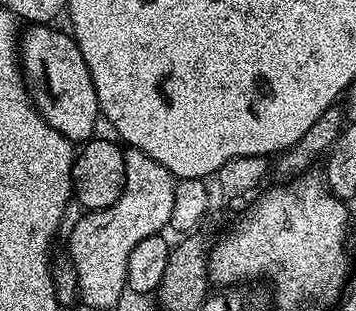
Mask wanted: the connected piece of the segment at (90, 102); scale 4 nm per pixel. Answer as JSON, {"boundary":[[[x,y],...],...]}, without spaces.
{"boundary":[[[36,24],[27,27],[20,36],[20,63],[22,75],[26,81],[26,91],[34,101],[34,109],[41,114],[44,122],[52,126],[60,134],[64,134],[72,142],[85,142],[95,135],[100,124],[96,86],[92,86],[92,74],[88,74],[88,62],[84,62],[84,54],[80,54],[80,46],[69,31],[57,32],[54,26]]]}

